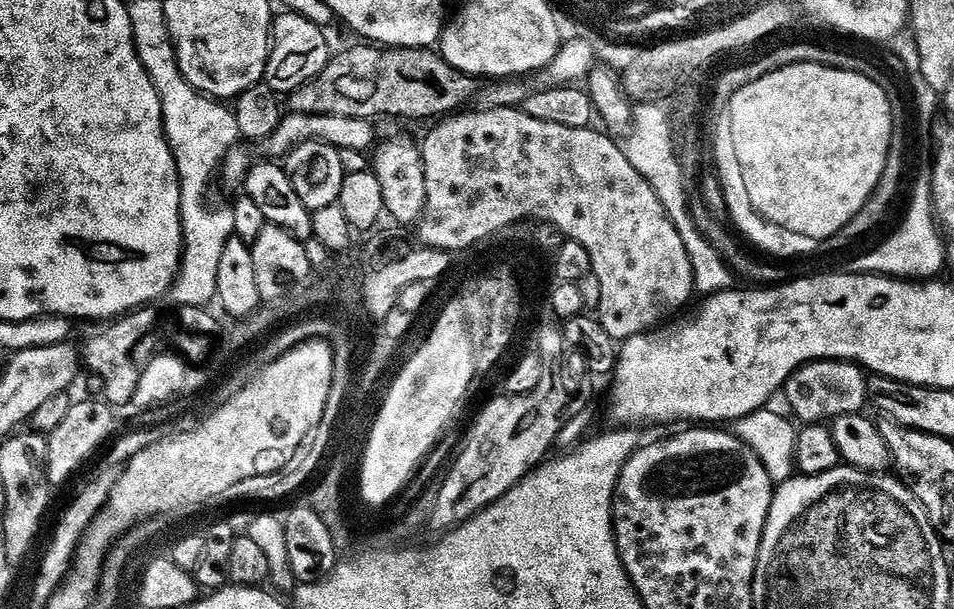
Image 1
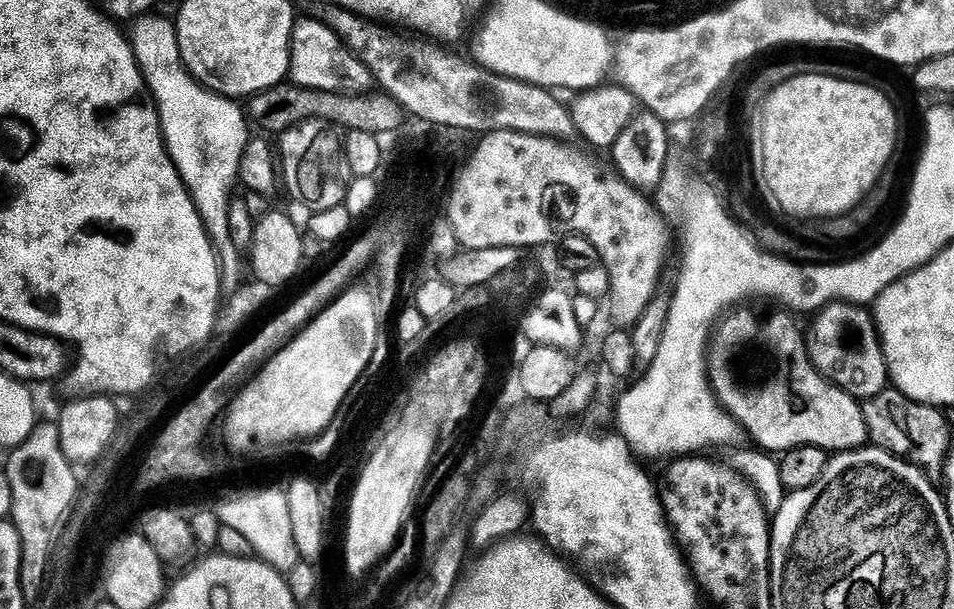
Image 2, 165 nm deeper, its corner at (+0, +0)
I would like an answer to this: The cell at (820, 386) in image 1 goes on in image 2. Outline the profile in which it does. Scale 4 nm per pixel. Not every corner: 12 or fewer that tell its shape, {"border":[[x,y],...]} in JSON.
{"border":[[854,304],[815,313],[806,351],[857,398],[890,380],[878,333]]}

